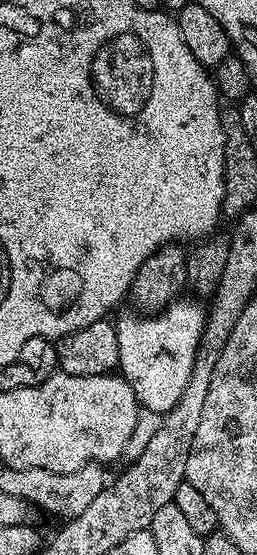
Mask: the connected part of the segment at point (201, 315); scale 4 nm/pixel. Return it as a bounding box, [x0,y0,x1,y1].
[115,296,208,415]

